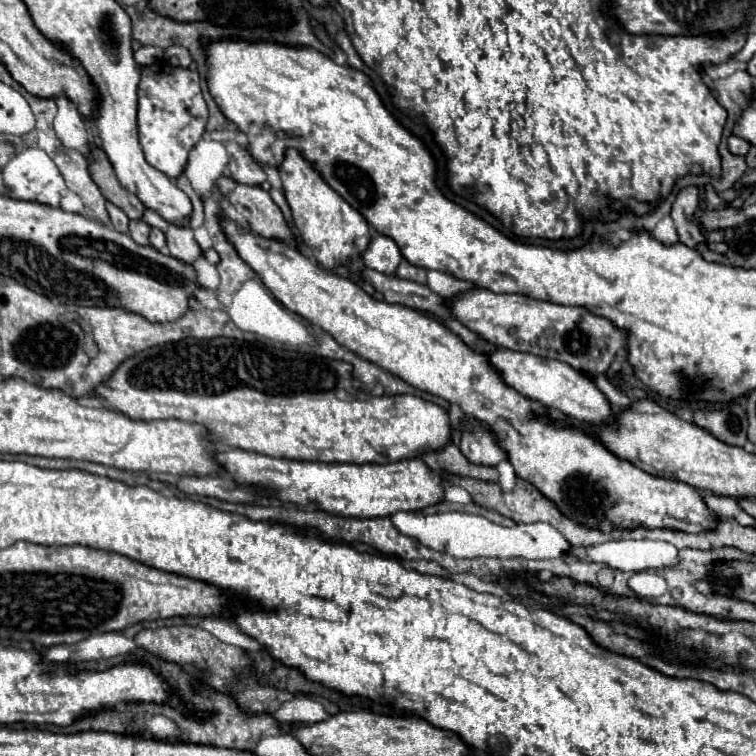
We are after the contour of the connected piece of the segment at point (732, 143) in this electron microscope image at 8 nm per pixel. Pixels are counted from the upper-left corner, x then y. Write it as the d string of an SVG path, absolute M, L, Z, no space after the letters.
M731 136L731 138L729 138L729 150L731 150L731 154L741 154L741 156L745 156L745 154L749 152L749 148L751 148L751 144L745 142L743 138L739 138L739 136Z

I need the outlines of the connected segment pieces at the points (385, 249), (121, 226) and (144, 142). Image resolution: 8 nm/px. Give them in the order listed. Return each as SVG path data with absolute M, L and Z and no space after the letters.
M377 232L373 234L371 244L363 254L363 262L367 268L377 270L387 276L395 274L401 260L403 260L403 256L401 256L397 244L391 238L385 238L383 234L377 234Z
M107 202L107 212L109 212L109 216L111 216L113 228L119 230L119 232L127 232L127 224L129 224L127 214L125 214L121 208L117 208L115 204L111 204L111 202Z
M167 62L145 66L137 94L139 142L145 160L171 180L177 180L185 170L189 152L201 140L207 124L207 104L201 94L199 74L189 68L173 68Z

